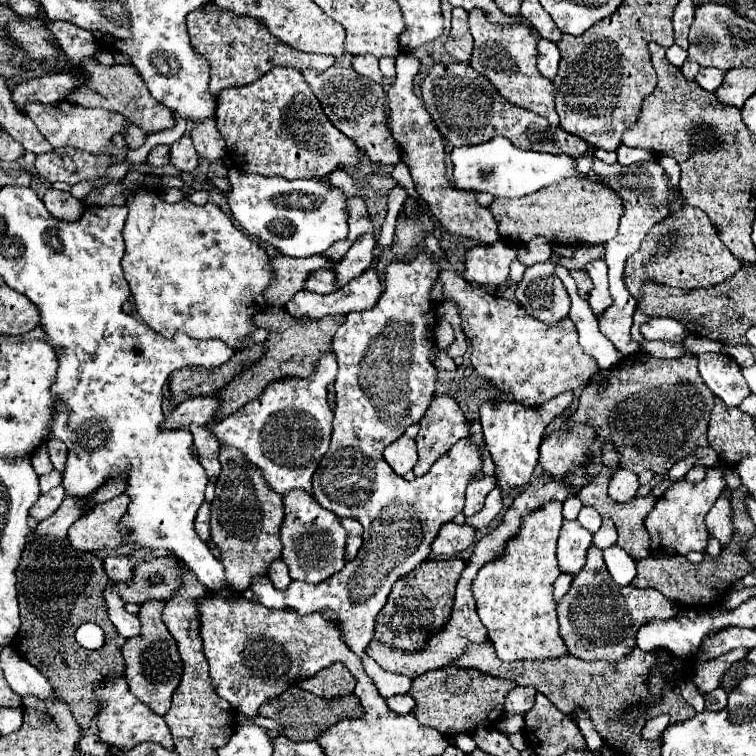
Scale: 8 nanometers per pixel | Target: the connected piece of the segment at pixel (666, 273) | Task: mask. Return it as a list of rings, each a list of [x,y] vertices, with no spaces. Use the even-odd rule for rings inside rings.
[[[684,204],[678,216],[666,218],[664,222],[656,224],[654,232],[650,232],[650,236],[644,238],[640,250],[628,258],[626,268],[624,268],[624,282],[626,282],[628,292],[632,292],[636,300],[640,300],[642,284],[660,282],[658,276],[664,276],[666,278],[664,284],[668,286],[680,286],[682,290],[694,290],[694,288],[710,288],[714,284],[720,284],[728,280],[728,276],[732,276],[738,268],[740,268],[740,260],[736,260],[732,252],[720,242],[708,216],[702,210]],[[662,234],[672,234],[674,246],[670,248],[666,256],[654,258]]]

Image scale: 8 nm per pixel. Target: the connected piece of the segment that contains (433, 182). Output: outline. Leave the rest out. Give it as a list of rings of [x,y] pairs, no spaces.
[[[402,52],[398,58],[396,58],[396,80],[392,82],[390,90],[388,90],[388,112],[386,112],[386,126],[388,130],[392,132],[396,144],[400,146],[402,150],[402,158],[404,158],[404,164],[408,166],[410,174],[412,174],[412,180],[414,180],[414,186],[416,186],[416,192],[418,196],[426,202],[426,208],[420,208],[420,218],[418,220],[412,220],[408,218],[406,214],[400,214],[398,216],[398,222],[396,222],[396,232],[394,232],[394,242],[392,242],[392,252],[398,260],[404,260],[406,254],[418,246],[420,242],[424,242],[426,234],[428,232],[434,232],[434,222],[432,218],[436,218],[440,222],[440,228],[448,234],[458,234],[462,238],[470,238],[470,240],[476,240],[478,244],[494,244],[500,240],[500,234],[498,234],[498,224],[496,224],[496,218],[492,216],[492,212],[484,206],[480,206],[476,202],[476,196],[474,196],[474,190],[460,190],[460,188],[452,188],[452,184],[448,182],[446,178],[446,162],[444,162],[444,136],[440,134],[436,122],[432,120],[432,116],[428,114],[424,102],[414,94],[414,76],[418,74],[418,68],[420,68],[420,62]]]

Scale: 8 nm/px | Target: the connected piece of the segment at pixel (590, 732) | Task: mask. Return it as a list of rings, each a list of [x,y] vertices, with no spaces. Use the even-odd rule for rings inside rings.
[[[584,712],[576,718],[576,724],[582,728],[582,734],[586,738],[586,744],[588,744],[588,750],[598,754],[600,752],[600,746],[604,744],[604,740],[598,736],[598,732],[592,728],[592,722],[588,720],[588,716],[584,716]]]

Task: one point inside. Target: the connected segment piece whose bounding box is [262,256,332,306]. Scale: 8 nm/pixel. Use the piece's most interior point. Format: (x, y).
(289, 275)

